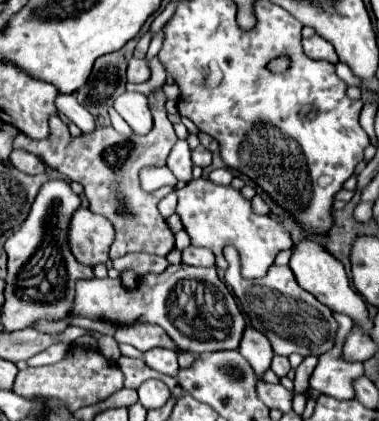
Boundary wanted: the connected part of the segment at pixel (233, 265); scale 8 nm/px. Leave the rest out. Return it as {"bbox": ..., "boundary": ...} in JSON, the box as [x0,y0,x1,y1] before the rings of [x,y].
{"bbox":[223,245,339,356],"boundary":[[[228,245],[223,252],[228,262],[227,272],[225,272],[227,284],[233,288],[235,296],[239,298],[251,326],[267,336],[275,354],[321,356],[335,346],[335,334],[339,324],[335,322],[331,310],[297,284],[289,266],[273,264],[265,278],[247,280],[241,276],[240,258],[236,249]]]}

